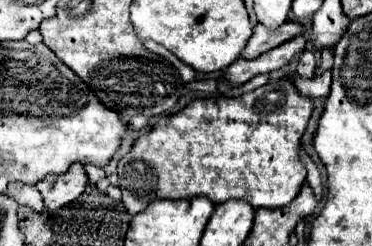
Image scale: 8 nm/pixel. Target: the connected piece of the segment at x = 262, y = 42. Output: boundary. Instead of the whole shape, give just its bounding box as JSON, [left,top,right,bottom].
[241,22,303,60]

